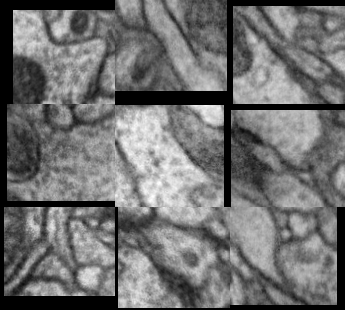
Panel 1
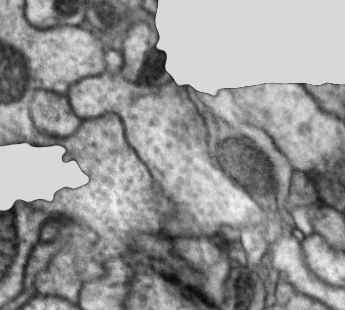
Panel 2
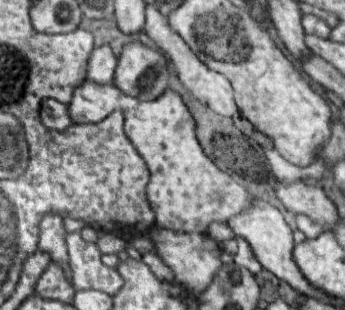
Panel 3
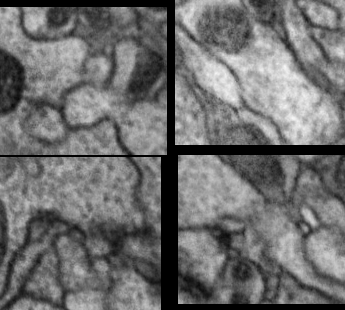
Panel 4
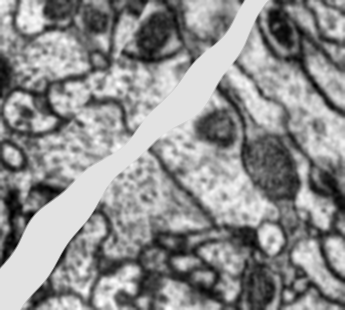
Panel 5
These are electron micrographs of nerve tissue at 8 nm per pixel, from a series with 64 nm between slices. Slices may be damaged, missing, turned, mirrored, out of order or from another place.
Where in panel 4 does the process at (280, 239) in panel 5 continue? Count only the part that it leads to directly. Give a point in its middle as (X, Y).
(255, 248)

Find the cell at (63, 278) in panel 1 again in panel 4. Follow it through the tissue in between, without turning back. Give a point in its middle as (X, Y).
(44, 282)

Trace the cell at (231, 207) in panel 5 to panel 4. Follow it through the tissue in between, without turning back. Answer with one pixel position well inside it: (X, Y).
(198, 189)

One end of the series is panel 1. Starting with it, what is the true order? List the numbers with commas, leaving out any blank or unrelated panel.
1, 3, 4, 2, 5

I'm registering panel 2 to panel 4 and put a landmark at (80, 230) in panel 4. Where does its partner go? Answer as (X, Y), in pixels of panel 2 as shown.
(94, 230)

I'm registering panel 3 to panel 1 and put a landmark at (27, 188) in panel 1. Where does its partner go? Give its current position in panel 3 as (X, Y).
(16, 187)

